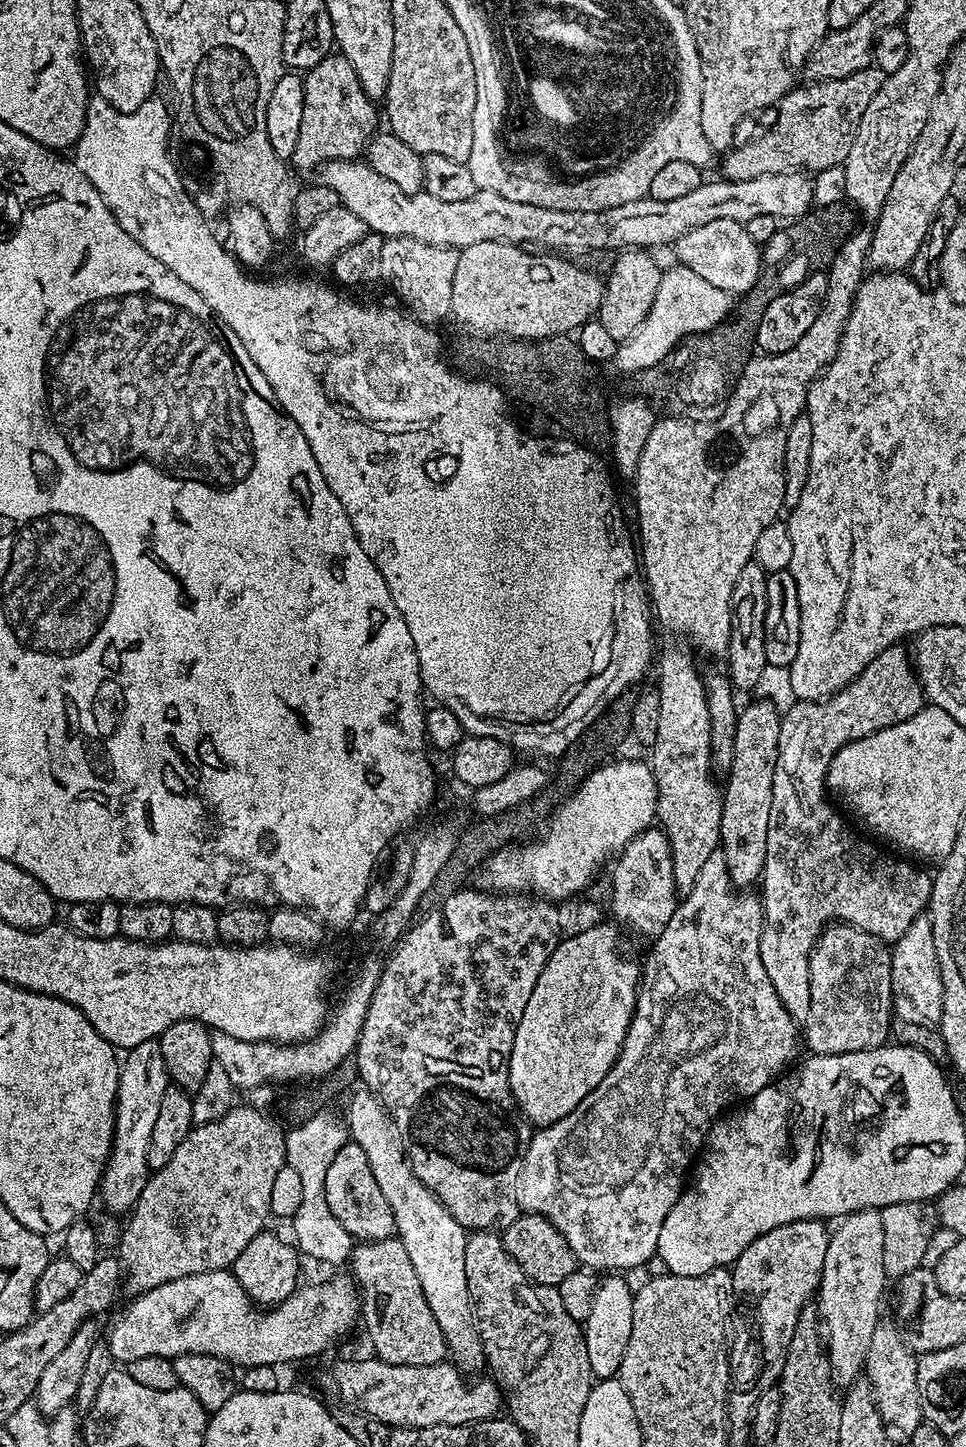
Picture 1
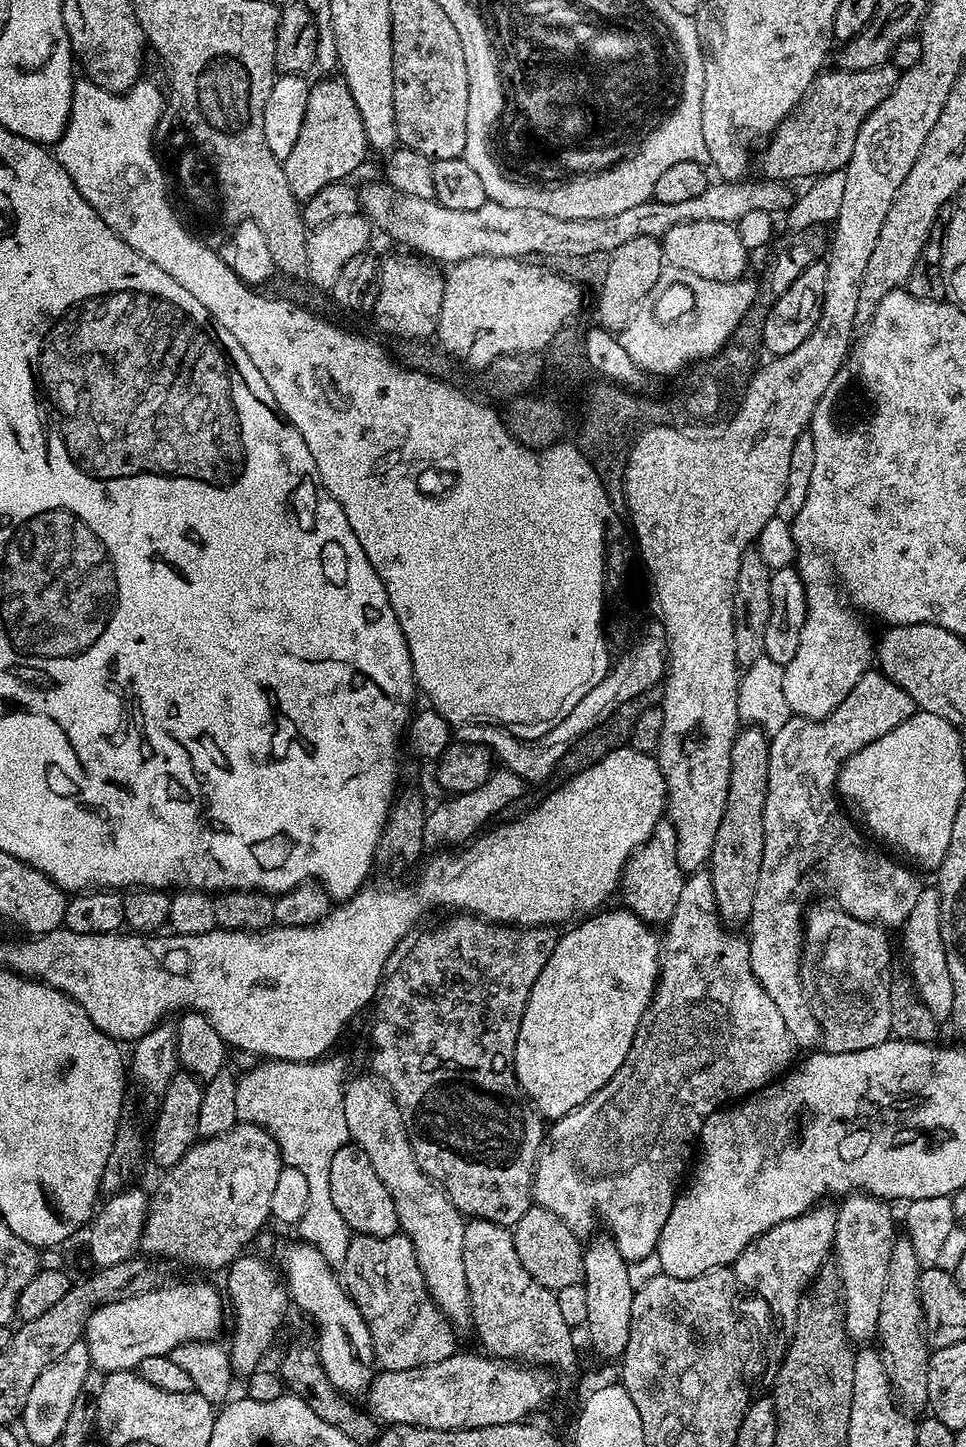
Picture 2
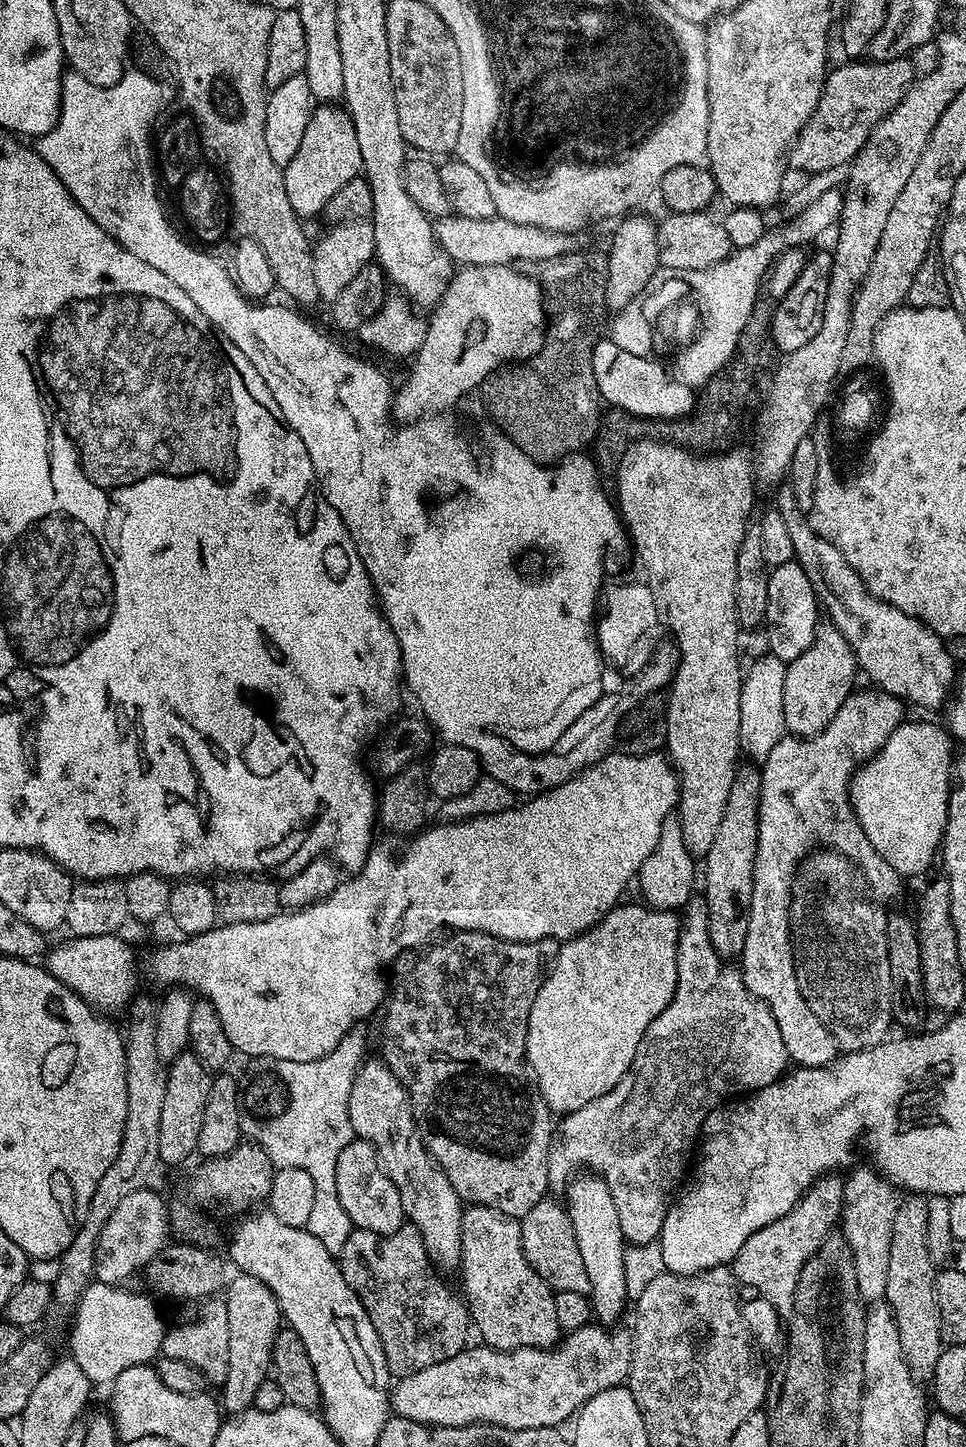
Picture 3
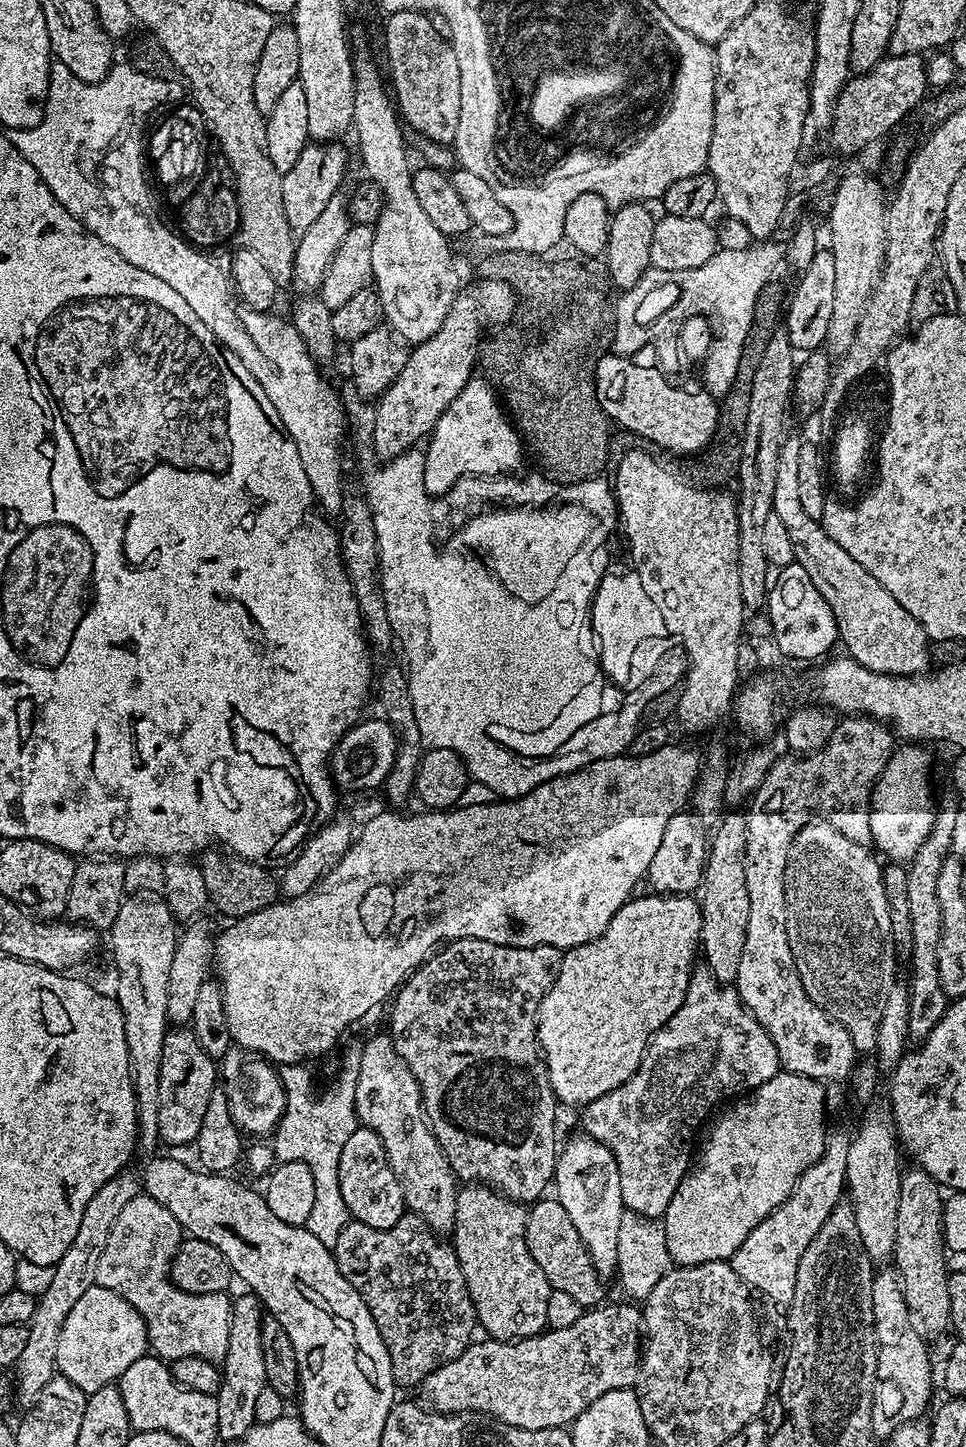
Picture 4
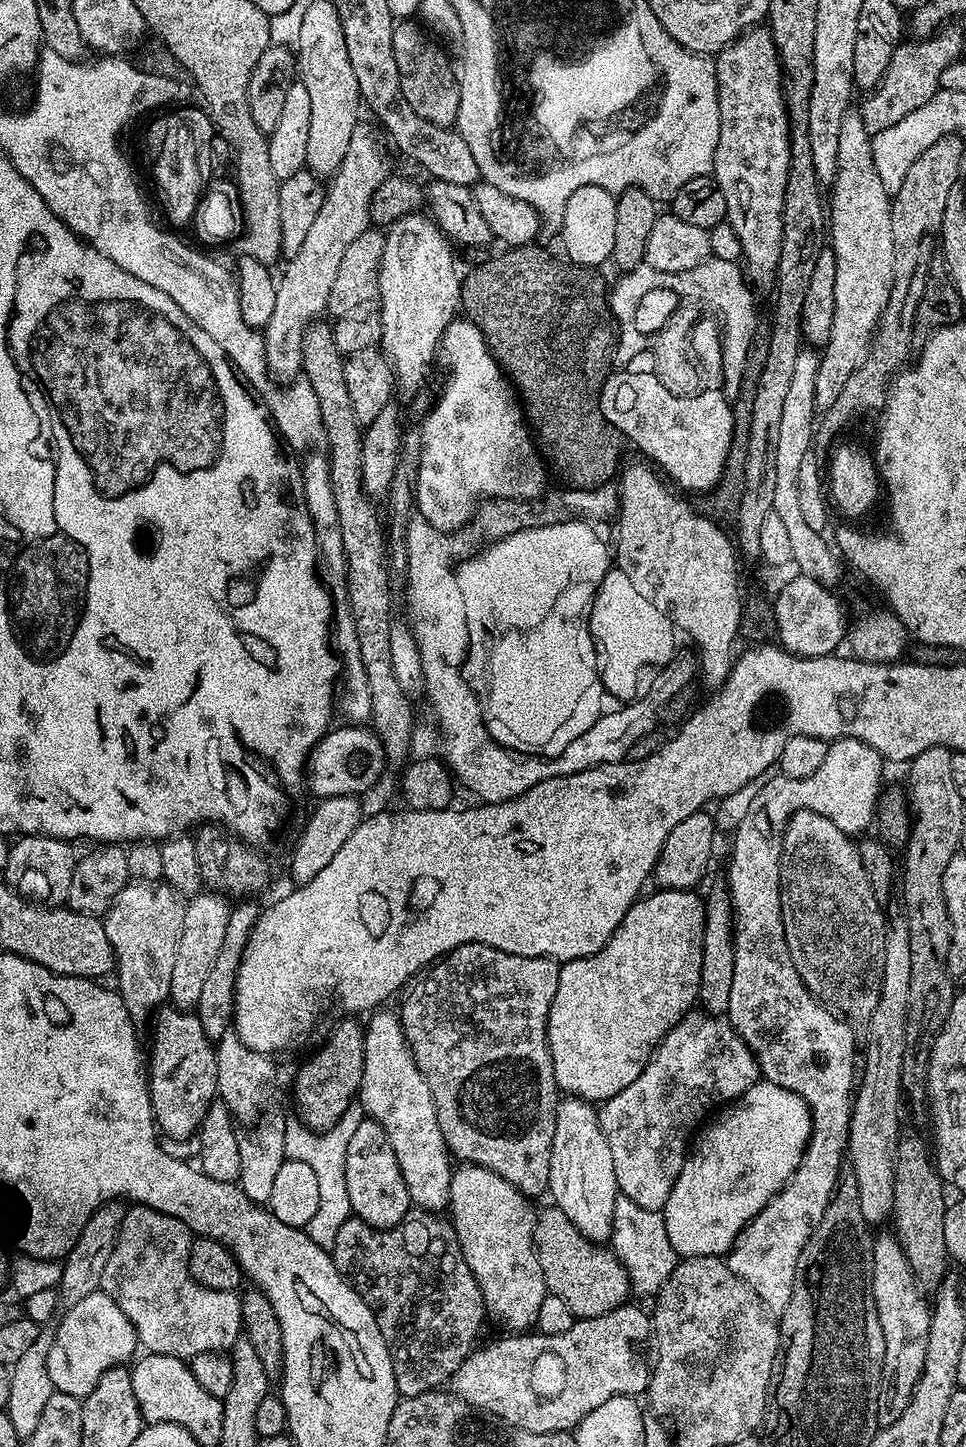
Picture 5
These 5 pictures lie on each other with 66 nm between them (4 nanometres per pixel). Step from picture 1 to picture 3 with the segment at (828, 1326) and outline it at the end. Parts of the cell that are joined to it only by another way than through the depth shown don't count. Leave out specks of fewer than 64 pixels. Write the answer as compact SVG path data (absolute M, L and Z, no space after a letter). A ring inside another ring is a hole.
M853 1167L844 1176L842 1235L852 1251L861 1301L876 1302L883 1297L886 1290L886 1270L890 1270L890 1238L894 1234L898 1192L875 1167L860 1167Z

